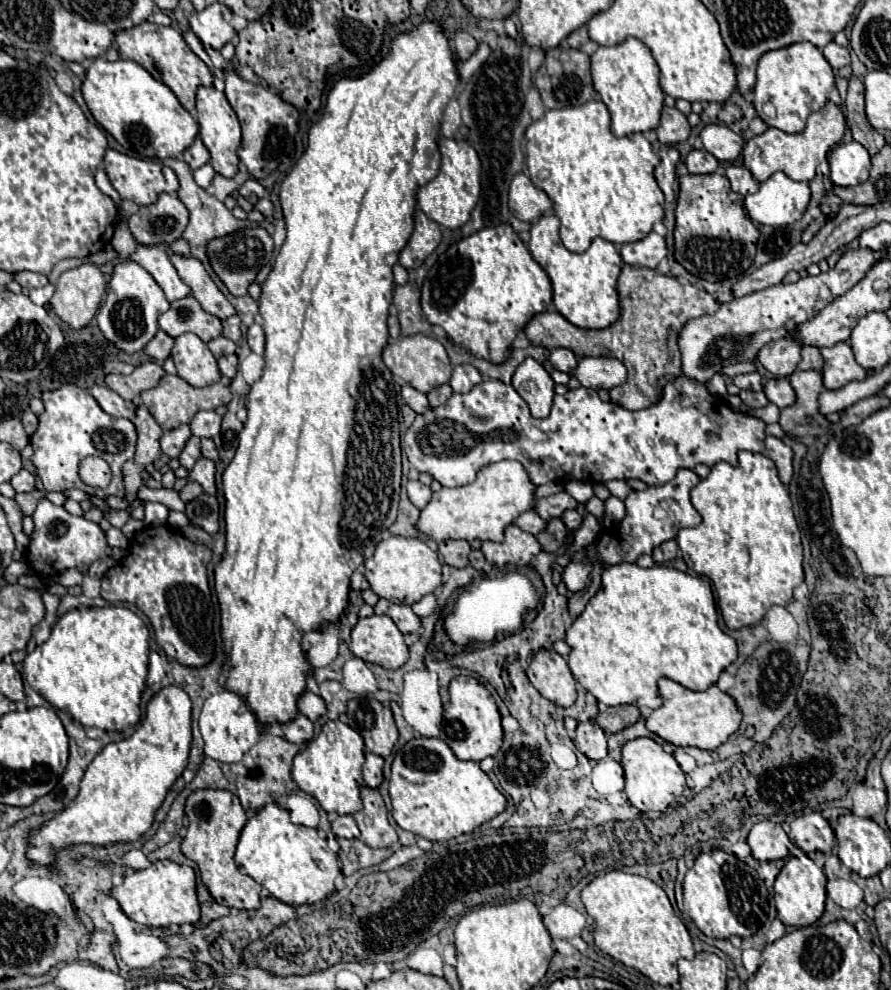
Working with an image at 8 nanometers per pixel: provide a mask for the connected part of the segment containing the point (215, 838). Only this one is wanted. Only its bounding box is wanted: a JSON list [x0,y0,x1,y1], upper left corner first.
[181,790,261,910]

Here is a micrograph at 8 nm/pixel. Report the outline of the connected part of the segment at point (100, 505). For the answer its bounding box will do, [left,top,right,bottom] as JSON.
[89,497,131,528]

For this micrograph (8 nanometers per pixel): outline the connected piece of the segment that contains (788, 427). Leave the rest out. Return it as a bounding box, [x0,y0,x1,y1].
[779,370,829,437]

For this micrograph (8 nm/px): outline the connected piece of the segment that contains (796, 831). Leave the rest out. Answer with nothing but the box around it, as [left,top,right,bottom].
[789,812,835,852]

